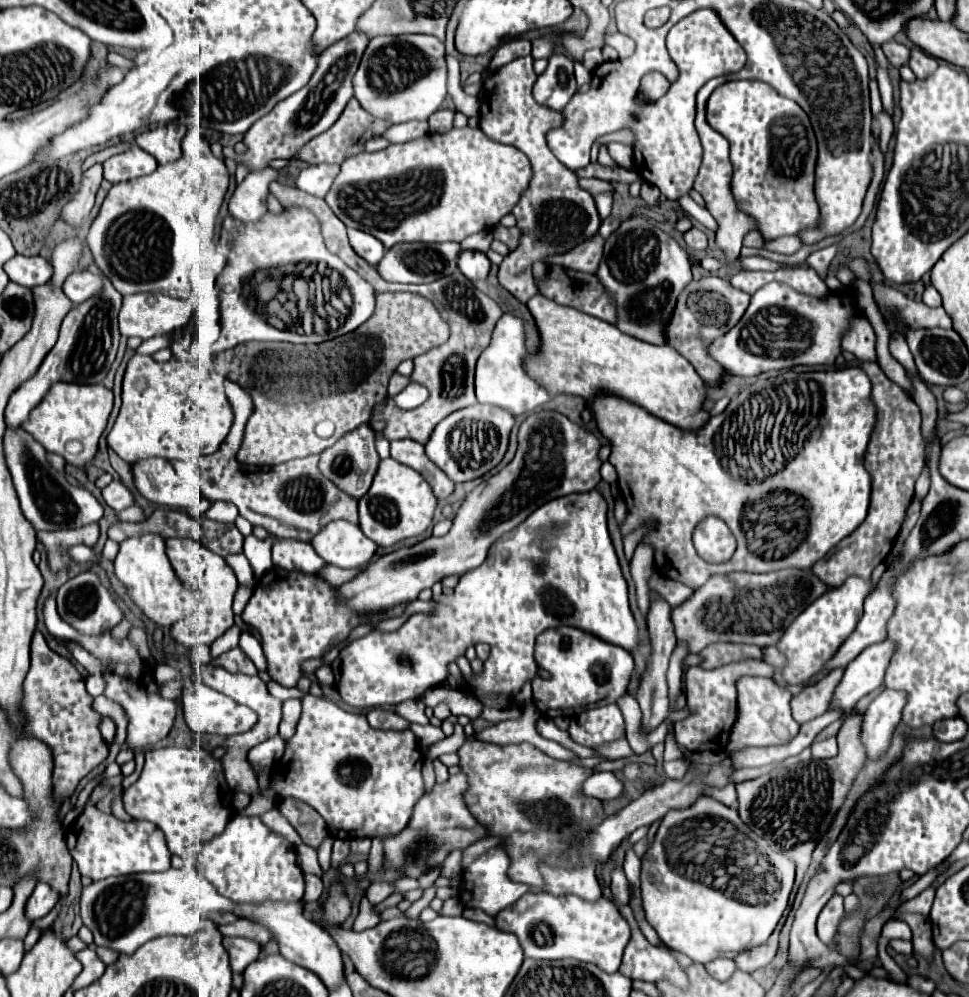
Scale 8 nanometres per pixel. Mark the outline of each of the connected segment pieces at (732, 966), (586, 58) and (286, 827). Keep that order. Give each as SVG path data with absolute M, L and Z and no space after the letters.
M714 959L706 965L706 971L718 981L728 981L738 971L738 967L732 959Z
M595 48L584 53L582 64L588 71L594 71L598 64L604 62L601 49Z
M274 805L270 811L266 811L266 813L262 813L260 815L260 819L262 819L262 823L264 825L268 825L268 829L270 831L274 831L274 833L278 833L278 835L282 835L288 843L292 843L292 845L302 845L302 839L298 837L298 833L296 833L296 829L292 827L292 823L280 813L280 809L278 809L278 805Z

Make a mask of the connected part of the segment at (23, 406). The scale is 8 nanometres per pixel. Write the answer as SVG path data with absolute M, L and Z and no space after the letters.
M106 281L106 289L98 293L98 297L92 297L90 301L84 301L78 307L72 307L68 315L62 321L60 337L52 351L42 361L38 373L10 397L6 407L6 425L10 429L22 427L24 421L28 421L30 411L40 405L42 397L50 391L54 383L102 383L104 377L110 371L110 365L114 363L118 343L120 343L120 329L118 329L118 313L122 305L122 295L110 287Z

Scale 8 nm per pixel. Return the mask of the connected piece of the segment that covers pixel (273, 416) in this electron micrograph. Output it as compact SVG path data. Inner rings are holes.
M378 293L374 315L360 325L356 331L324 341L320 345L296 345L290 359L290 377L280 377L272 383L268 393L258 393L250 389L254 401L254 411L246 423L244 439L236 459L246 465L278 465L290 459L306 457L310 453L322 453L332 447L338 437L344 437L352 429L372 421L372 411L376 405L384 403L388 397L388 381L396 367L404 359L414 359L442 343L450 337L450 327L442 319L440 311L432 301L414 293Z

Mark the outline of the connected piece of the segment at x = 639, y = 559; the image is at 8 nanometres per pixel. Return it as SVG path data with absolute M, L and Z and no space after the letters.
M640 543L634 551L634 557L632 557L632 579L636 583L636 595L638 595L638 607L642 611L642 615L646 615L646 609L648 609L648 577L652 575L652 563L654 563L654 549L652 545L644 545Z

